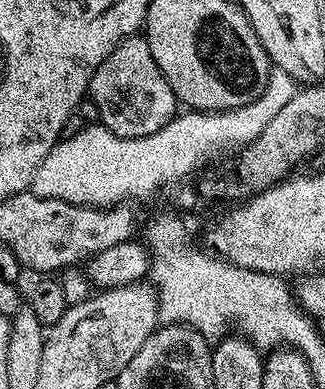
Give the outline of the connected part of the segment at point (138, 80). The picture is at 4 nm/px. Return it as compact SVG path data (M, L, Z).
M145 36L126 38L111 52L108 60L96 68L90 81L88 98L94 101L102 117L99 118L101 125L121 138L152 136L152 132L160 132L160 128L164 128L164 124L168 124L180 110L172 84L168 84L164 72L160 72L160 64L156 64L152 57L152 48L148 48Z

